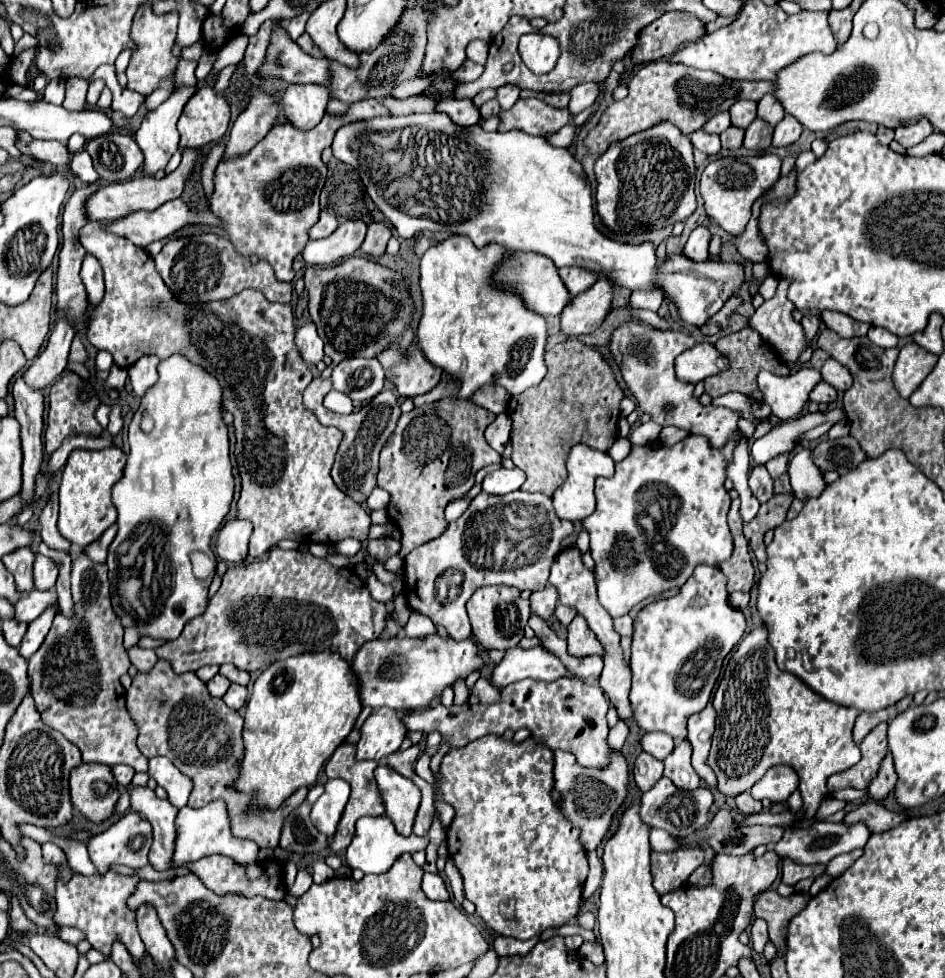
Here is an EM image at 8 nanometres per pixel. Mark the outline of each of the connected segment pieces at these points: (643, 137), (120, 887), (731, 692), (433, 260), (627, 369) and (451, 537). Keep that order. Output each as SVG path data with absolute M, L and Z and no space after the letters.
M662 123L644 133L636 133L624 141L616 141L616 145L610 145L608 151L598 157L598 161L594 163L594 173L598 181L598 191L596 191L598 215L602 217L604 225L608 225L614 231L630 233L630 231L660 229L676 221L684 221L696 209L696 197L694 197L696 169L692 159L692 143L674 125Z
M72 873L68 881L56 881L56 913L54 921L58 925L68 925L84 931L86 941L90 941L92 949L110 957L112 945L120 941L132 959L140 961L146 953L144 943L136 931L136 911L132 911L126 901L136 891L136 885L142 879L138 875L120 875L120 873L104 873L84 877L80 873Z
M764 625L752 629L736 649L730 653L728 665L724 669L724 677L714 695L716 717L716 733L712 737L712 749L708 755L708 765L718 777L718 789L724 795L738 795L748 791L770 767L774 765L790 765L800 777L800 793L804 799L804 807L798 813L798 825L810 827L814 823L812 813L816 813L816 805L826 797L826 779L834 773L840 773L860 761L860 749L852 739L852 727L858 717L856 709L842 707L830 703L828 699L814 693L806 687L796 675L780 671L774 661L774 651L766 641Z
M454 235L442 243L430 247L420 259L420 289L422 289L422 317L416 329L416 341L424 357L438 369L442 369L454 383L460 383L458 397L470 399L482 385L500 385L510 395L518 395L530 387L536 387L546 373L544 345L546 345L546 321L524 309L524 303L508 291L496 289L490 283L490 273L508 251L498 245L478 249L468 237Z
M630 321L620 325L612 333L610 351L616 357L616 363L624 375L626 385L636 395L636 403L642 413L648 413L652 421L656 421L662 427L668 427L668 425L684 427L692 435L708 437L712 447L724 447L730 441L730 437L736 435L736 431L740 431L738 421L742 419L742 413L726 407L714 407L714 405L702 407L698 399L692 395L694 385L680 381L674 373L674 359L682 351L694 345L696 345L694 337L682 331L672 331L672 329L660 331L660 329L652 329L642 323Z
M512 491L498 497L480 493L456 521L448 523L440 537L404 557L404 593L408 607L444 627L452 639L464 641L470 637L470 621L464 605L472 593L486 585L508 585L518 591L544 589L554 557L572 533L574 525L556 517L548 495Z

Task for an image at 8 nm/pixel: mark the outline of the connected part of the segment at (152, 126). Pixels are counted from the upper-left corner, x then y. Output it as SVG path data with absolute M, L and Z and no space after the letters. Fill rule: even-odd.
M194 87L174 89L174 93L156 111L144 117L142 127L136 133L136 143L144 153L144 175L153 176L160 168L165 168L172 153L178 149L176 121L194 91Z

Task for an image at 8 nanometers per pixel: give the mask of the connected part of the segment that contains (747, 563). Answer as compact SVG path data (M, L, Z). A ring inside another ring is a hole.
M733 499L728 513L728 527L734 537L734 553L728 561L722 563L722 573L728 579L728 593L732 591L748 593L754 585L754 575L756 575L750 551L748 551L748 543L742 535L742 521L740 521L738 509L740 509L740 501Z

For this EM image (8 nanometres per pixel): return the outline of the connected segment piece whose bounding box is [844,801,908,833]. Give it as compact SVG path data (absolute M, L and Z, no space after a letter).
M870 801L870 803L864 803L864 805L860 805L858 809L850 811L850 813L844 817L844 823L864 821L872 833L882 833L882 831L888 831L888 829L898 827L898 825L900 825L902 821L906 821L906 819L908 819L908 813L888 811L882 803Z

